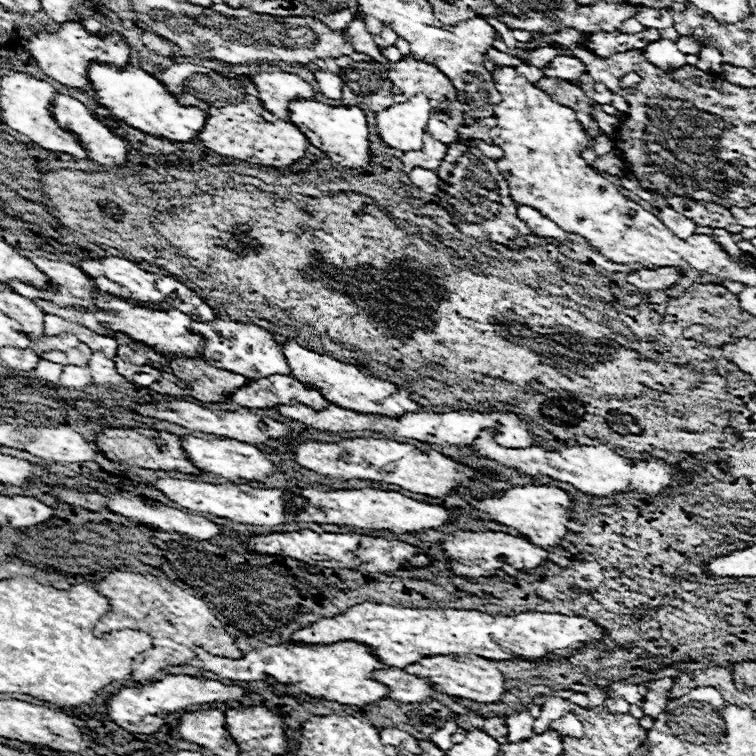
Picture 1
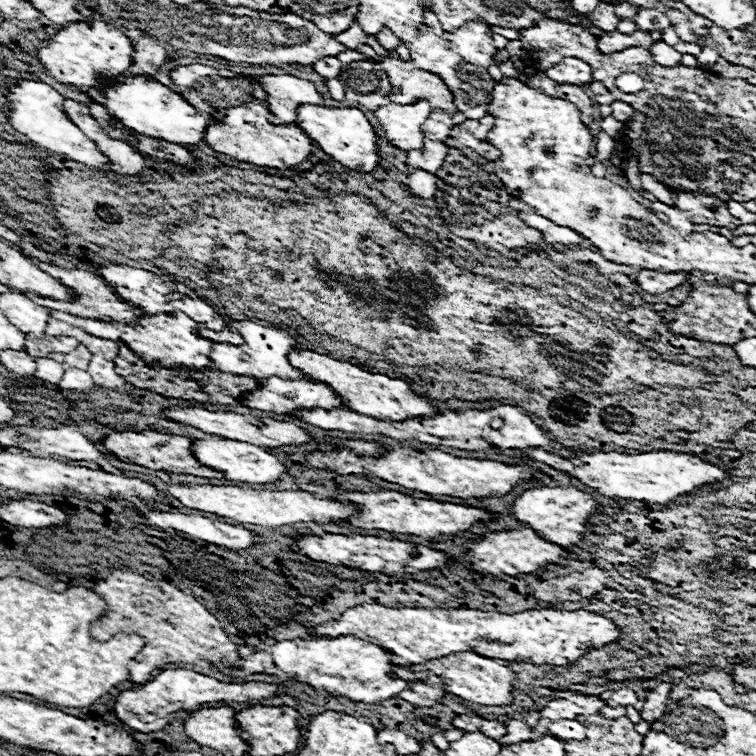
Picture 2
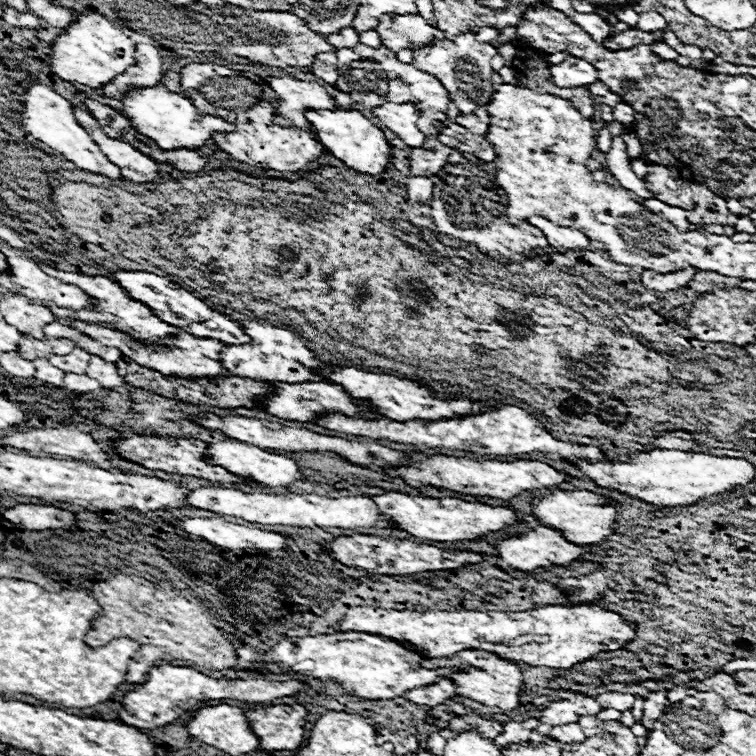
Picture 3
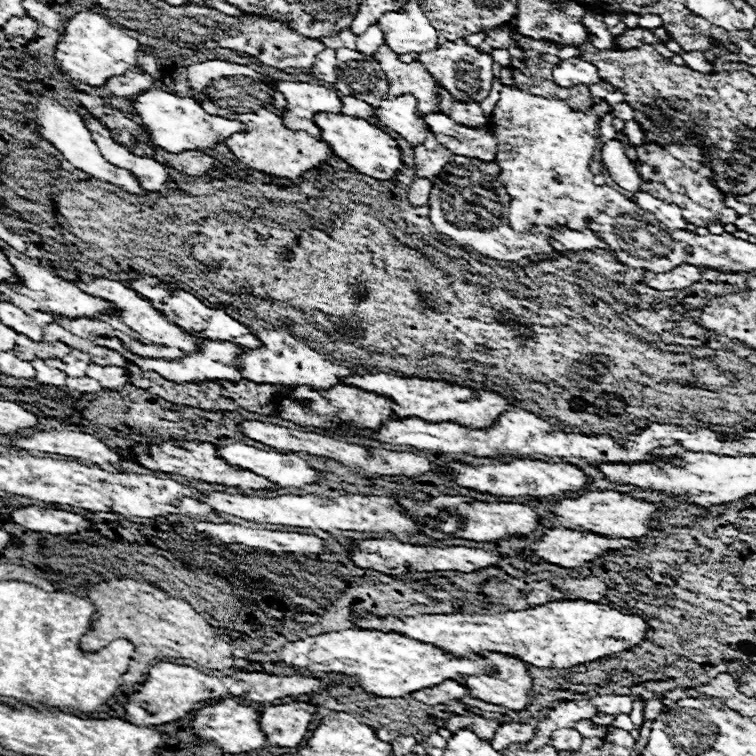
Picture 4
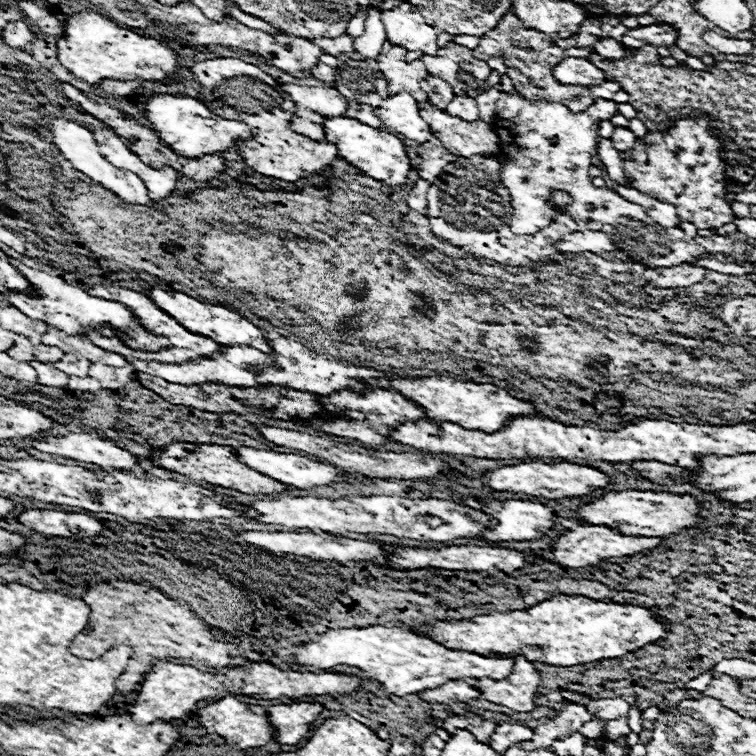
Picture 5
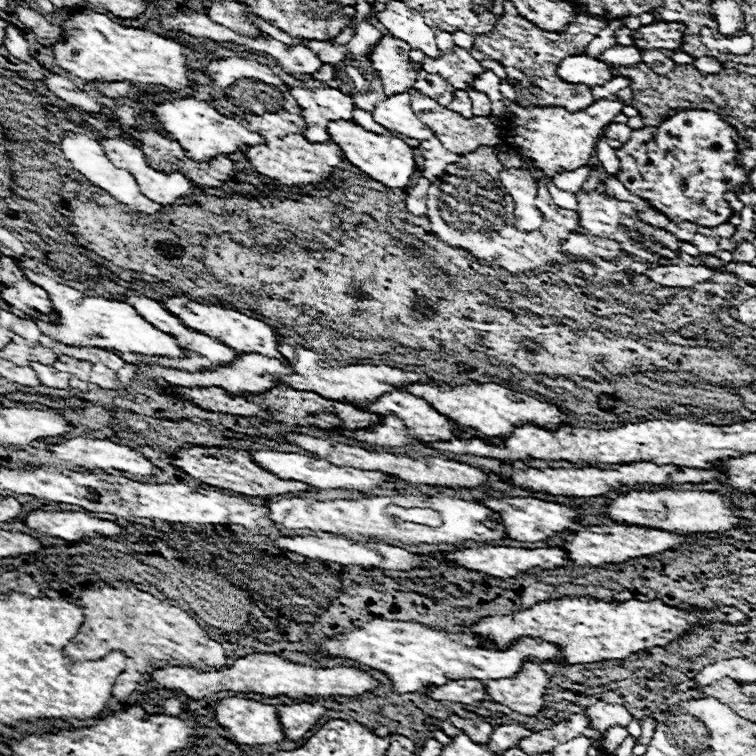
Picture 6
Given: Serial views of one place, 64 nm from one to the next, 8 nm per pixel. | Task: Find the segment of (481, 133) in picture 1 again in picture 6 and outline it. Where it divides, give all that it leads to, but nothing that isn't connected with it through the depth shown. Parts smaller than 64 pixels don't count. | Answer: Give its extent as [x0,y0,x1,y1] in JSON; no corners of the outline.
[446,90,474,118]

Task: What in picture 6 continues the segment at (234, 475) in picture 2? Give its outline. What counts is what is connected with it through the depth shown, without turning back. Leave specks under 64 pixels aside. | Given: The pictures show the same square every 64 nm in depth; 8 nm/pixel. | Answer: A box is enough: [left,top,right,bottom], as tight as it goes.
[250,450,398,492]

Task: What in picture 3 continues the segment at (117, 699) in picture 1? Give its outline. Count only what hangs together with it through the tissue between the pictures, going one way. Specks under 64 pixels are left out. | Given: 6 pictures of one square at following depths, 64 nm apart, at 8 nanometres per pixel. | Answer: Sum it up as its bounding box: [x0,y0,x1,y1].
[118,666,300,730]

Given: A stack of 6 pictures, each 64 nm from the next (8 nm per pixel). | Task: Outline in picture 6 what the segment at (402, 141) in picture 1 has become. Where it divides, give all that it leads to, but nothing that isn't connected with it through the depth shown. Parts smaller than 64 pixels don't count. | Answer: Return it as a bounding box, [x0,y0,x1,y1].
[372,92,434,142]

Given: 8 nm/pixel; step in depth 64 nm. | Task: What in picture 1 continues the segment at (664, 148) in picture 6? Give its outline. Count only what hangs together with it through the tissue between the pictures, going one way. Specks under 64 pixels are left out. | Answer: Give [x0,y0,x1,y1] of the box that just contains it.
[684,202,742,234]

